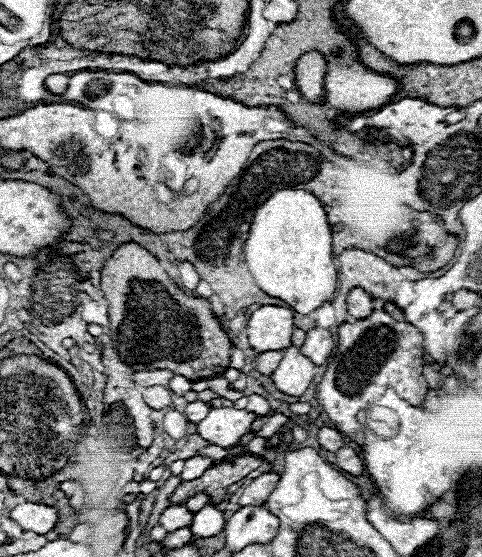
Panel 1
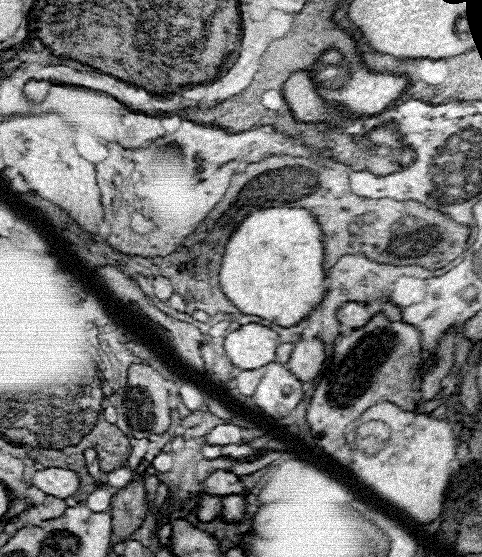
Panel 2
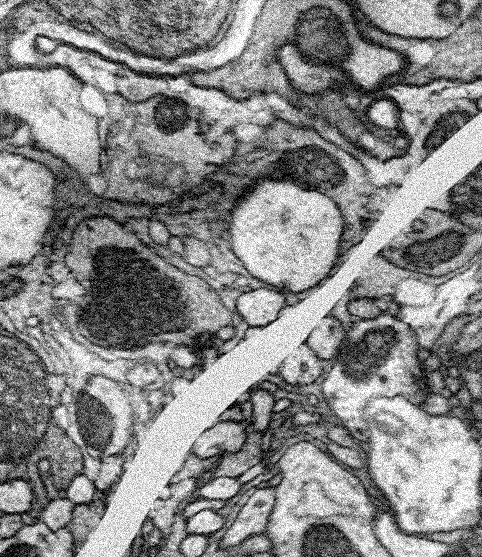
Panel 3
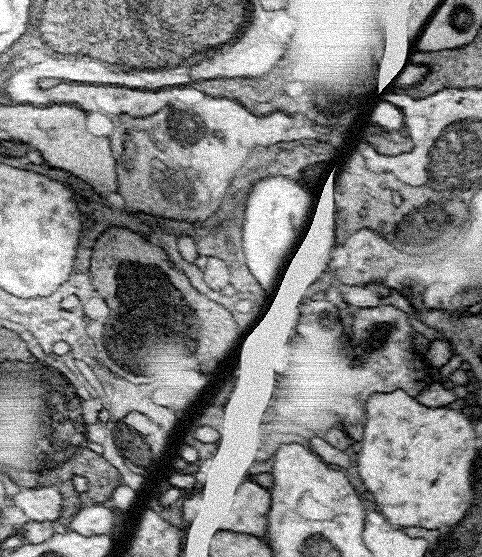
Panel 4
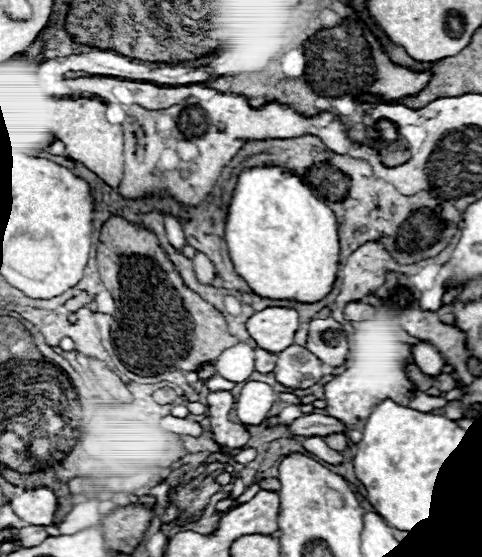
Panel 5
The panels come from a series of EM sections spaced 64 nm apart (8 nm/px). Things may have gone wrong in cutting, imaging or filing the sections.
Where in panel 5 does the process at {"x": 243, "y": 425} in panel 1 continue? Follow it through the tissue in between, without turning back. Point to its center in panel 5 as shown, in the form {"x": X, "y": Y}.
{"x": 181, "y": 427}

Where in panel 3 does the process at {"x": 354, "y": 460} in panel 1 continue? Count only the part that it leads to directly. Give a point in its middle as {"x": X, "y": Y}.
{"x": 351, "y": 458}

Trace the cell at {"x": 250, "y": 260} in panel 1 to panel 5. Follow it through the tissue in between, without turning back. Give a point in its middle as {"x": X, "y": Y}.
{"x": 288, "y": 246}

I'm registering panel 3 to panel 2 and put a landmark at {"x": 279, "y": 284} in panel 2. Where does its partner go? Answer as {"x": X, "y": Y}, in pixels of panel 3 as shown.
{"x": 295, "y": 263}

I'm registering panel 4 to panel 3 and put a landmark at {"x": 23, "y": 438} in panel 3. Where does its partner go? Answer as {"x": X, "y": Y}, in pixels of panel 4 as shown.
{"x": 56, "y": 454}

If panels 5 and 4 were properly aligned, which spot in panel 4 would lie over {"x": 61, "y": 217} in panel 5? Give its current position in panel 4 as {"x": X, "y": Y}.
{"x": 49, "y": 225}

